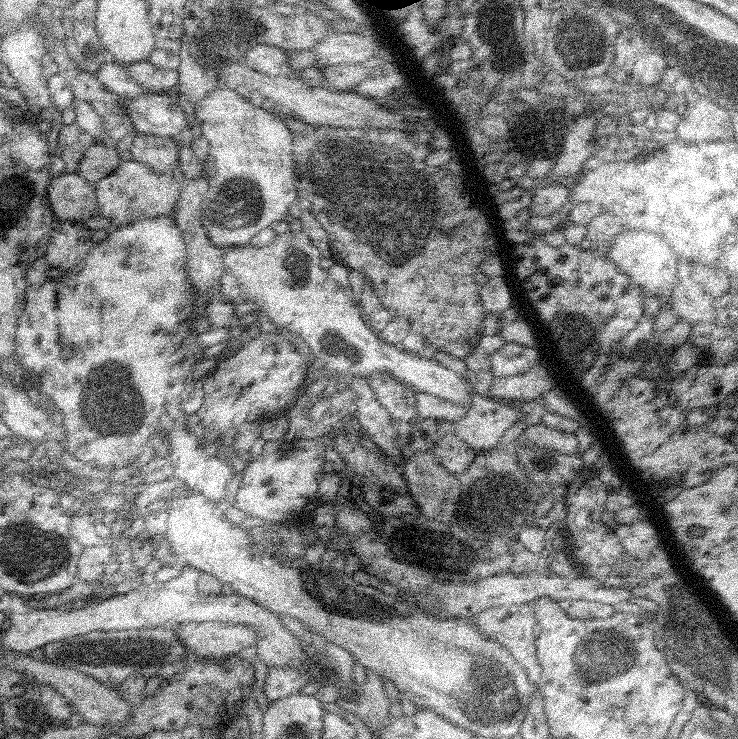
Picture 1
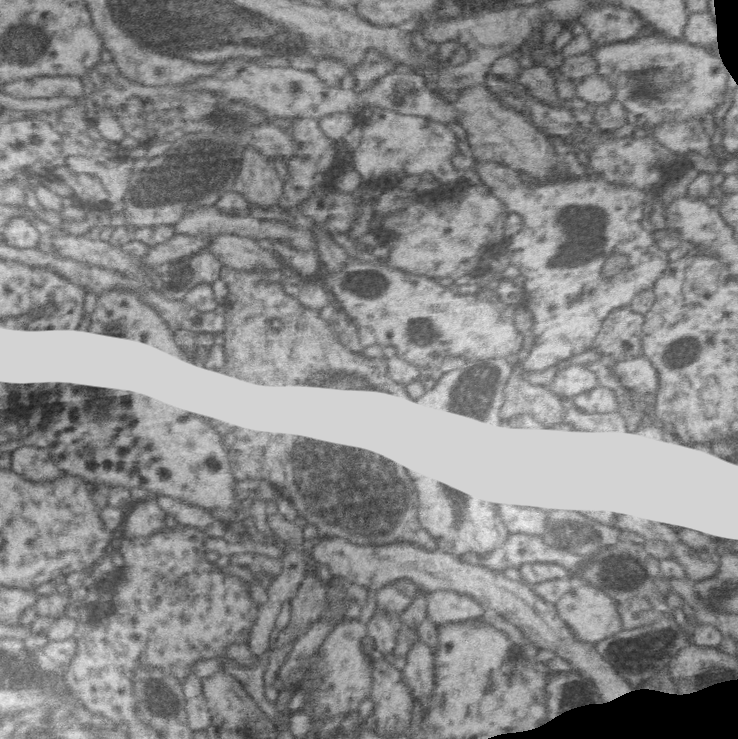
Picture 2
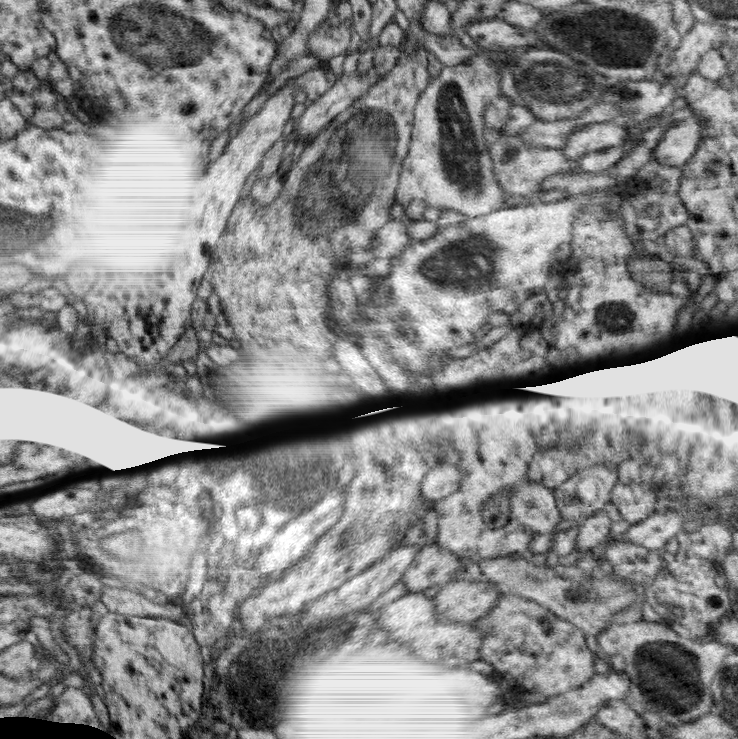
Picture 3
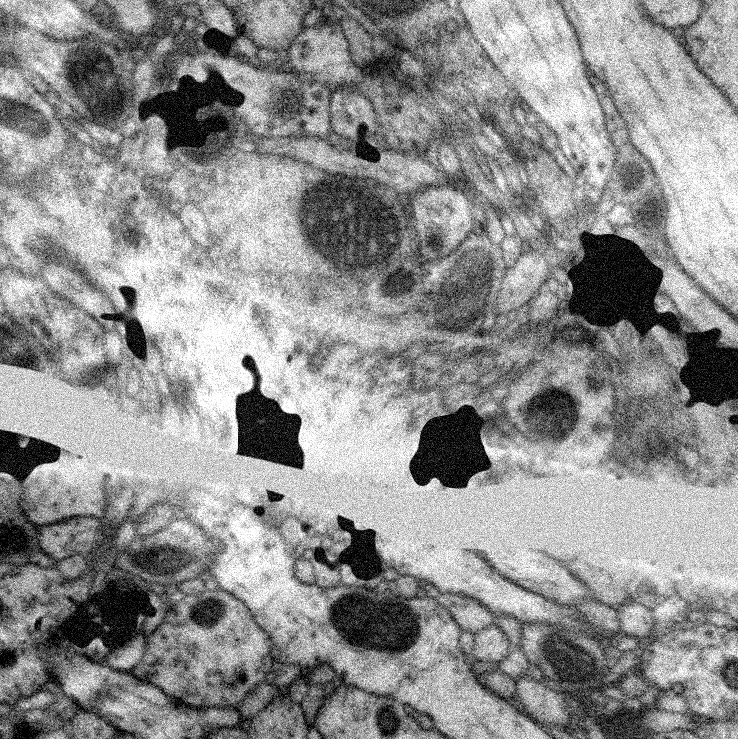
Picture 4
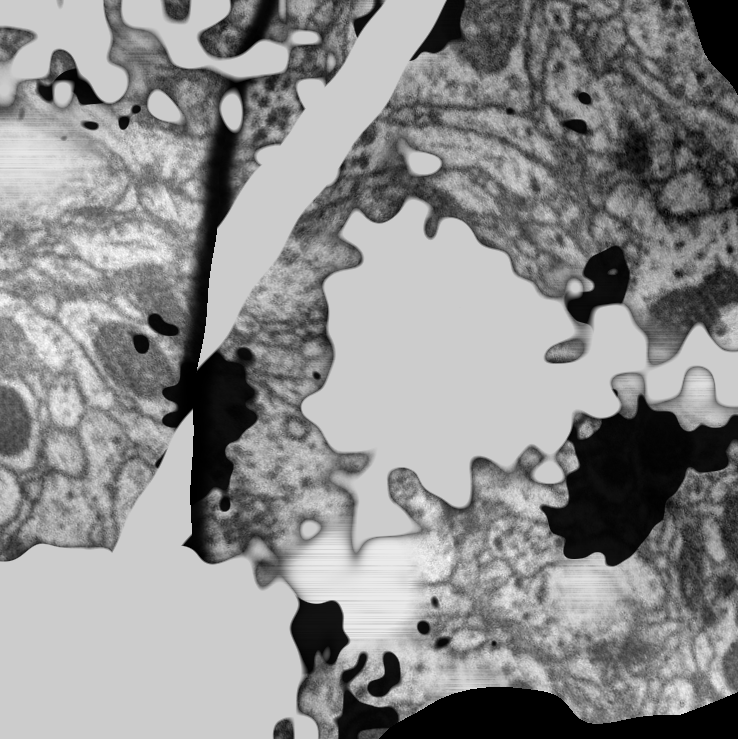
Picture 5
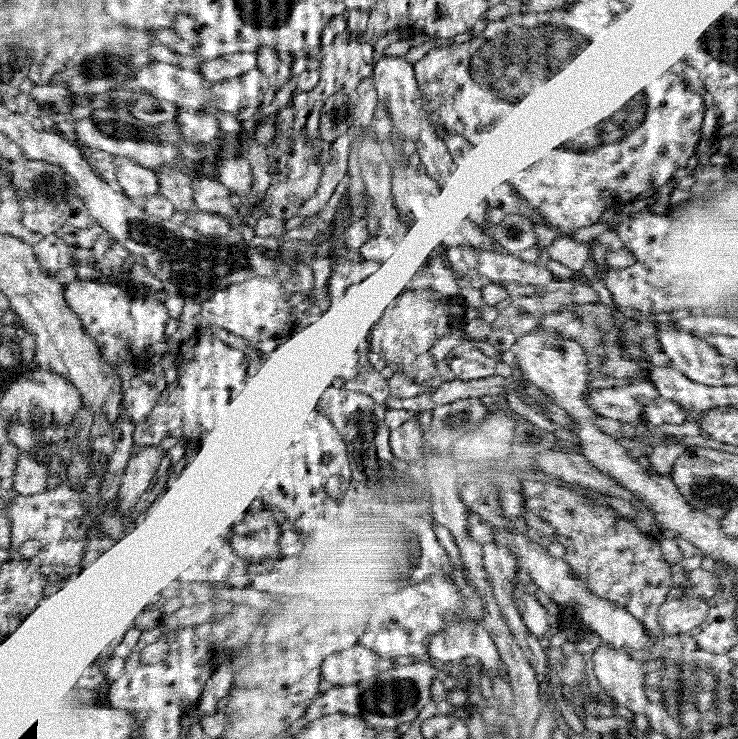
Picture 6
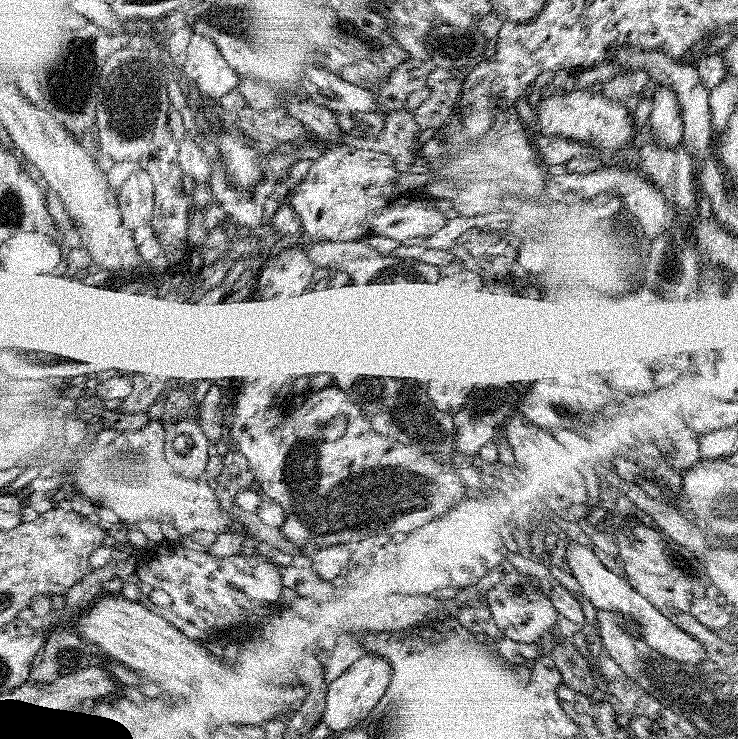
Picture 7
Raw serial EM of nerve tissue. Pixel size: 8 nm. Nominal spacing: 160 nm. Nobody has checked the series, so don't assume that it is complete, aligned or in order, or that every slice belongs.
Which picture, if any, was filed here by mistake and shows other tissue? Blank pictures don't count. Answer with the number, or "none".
4

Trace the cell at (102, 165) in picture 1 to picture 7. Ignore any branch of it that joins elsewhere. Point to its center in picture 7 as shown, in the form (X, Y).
(201, 62)

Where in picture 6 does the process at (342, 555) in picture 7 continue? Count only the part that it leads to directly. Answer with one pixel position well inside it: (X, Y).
(290, 619)

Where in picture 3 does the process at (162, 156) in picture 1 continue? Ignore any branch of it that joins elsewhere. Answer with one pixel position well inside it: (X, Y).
(520, 165)

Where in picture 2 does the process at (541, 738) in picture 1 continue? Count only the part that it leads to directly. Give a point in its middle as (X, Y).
(145, 67)

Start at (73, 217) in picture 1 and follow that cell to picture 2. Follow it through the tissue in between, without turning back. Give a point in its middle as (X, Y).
(636, 371)

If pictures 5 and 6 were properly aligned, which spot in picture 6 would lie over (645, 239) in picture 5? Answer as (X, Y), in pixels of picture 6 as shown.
(345, 0)

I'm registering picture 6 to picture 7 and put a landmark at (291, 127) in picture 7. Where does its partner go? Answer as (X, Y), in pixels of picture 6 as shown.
(222, 242)

